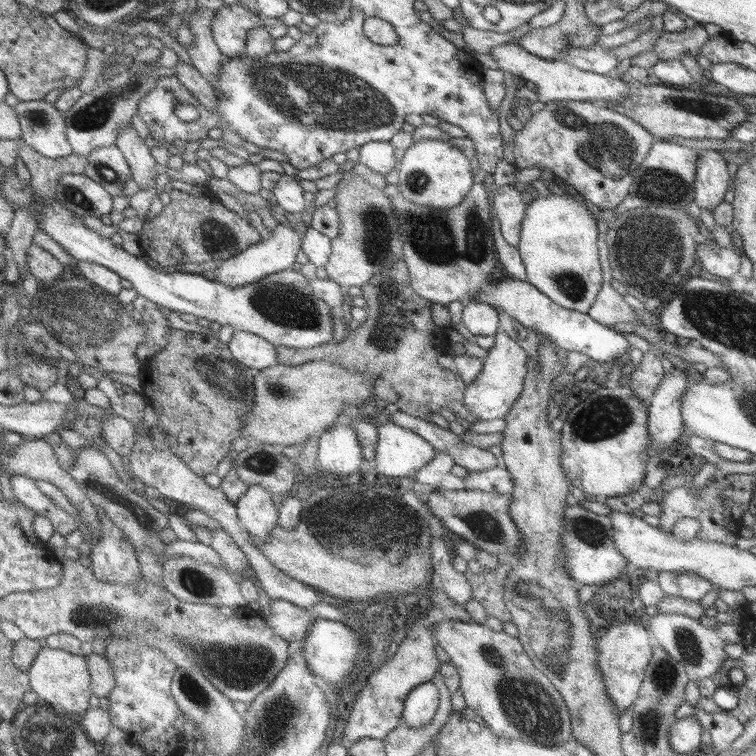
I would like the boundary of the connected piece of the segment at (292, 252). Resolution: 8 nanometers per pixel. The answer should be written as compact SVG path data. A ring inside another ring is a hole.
M296 218L298 224L296 229L282 223L274 229L272 236L269 239L263 240L254 246L248 248L242 254L231 258L230 260L223 261L221 266L214 271L217 280L222 284L231 285L232 288L242 288L255 282L260 282L263 278L271 274L278 274L292 268L297 267L298 254L303 250L302 236L300 231L307 230Z

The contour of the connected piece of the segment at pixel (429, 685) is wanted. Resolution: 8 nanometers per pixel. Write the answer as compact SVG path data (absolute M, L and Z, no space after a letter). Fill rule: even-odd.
M431 681L420 685L407 698L404 723L414 728L428 726L440 708L440 688Z

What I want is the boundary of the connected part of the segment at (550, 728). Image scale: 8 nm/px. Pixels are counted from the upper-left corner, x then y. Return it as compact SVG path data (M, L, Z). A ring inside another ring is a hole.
M446 620L435 626L435 638L451 658L460 677L466 709L476 712L497 737L552 746L572 738L571 712L548 677L524 652L519 638L496 632L487 624Z

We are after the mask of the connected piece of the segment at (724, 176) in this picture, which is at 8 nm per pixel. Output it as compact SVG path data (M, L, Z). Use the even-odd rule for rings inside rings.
M704 149L696 163L695 200L693 206L701 210L713 210L724 201L730 172L720 151Z

